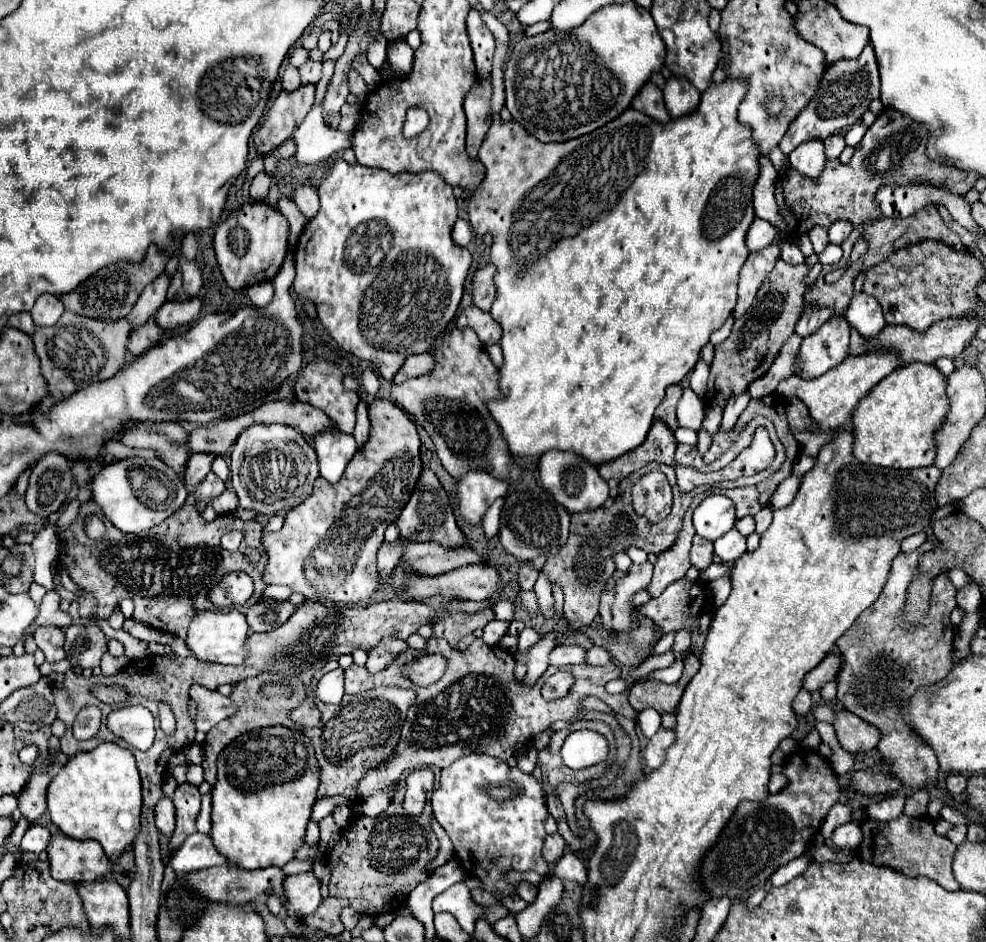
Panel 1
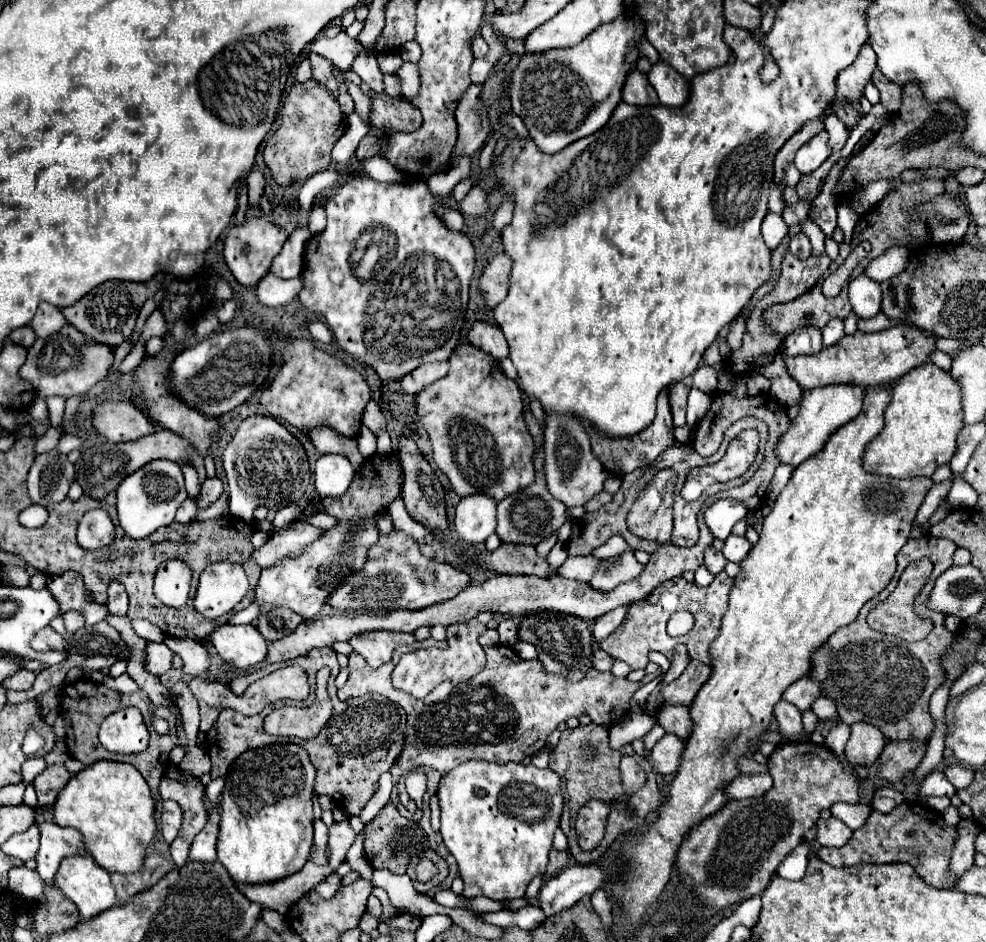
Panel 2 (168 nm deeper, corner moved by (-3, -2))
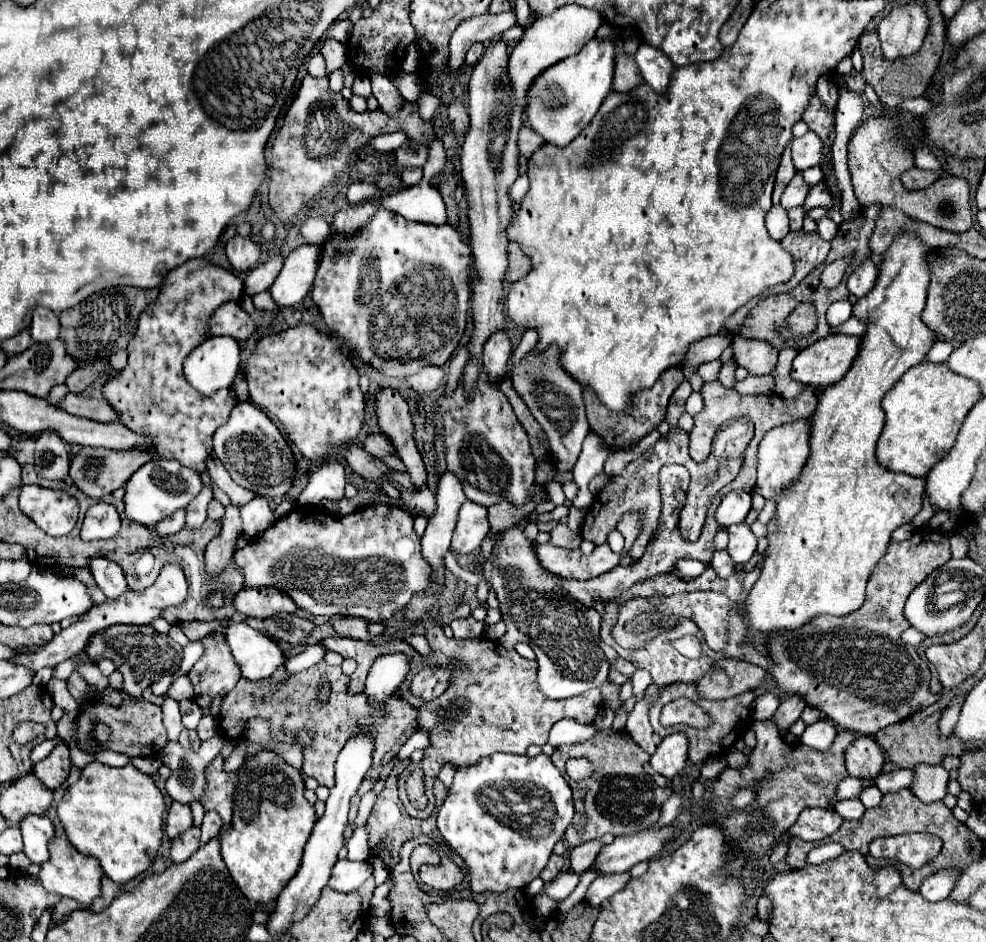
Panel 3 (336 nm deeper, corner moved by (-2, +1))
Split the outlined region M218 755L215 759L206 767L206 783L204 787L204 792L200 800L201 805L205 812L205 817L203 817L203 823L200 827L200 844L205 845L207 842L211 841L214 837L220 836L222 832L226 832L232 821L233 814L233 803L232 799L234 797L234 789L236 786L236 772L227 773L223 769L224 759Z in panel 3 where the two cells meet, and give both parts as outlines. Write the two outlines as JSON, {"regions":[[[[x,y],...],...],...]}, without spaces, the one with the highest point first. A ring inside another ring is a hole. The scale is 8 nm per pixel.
{"regions":[[[[218,755],[206,767],[206,783],[200,800],[204,810],[215,811],[221,817],[224,826],[220,832],[226,832],[232,821],[236,772],[227,773],[223,769],[224,759]]],[[[215,811],[205,812],[202,825],[200,827],[200,844],[205,845],[214,837],[220,836],[220,829],[224,826],[223,821],[219,814]]]]}

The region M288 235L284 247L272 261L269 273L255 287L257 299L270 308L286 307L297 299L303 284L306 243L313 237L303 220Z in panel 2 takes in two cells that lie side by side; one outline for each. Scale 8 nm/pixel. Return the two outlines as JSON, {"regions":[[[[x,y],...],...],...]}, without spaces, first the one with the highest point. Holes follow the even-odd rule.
{"regions":[[[[306,220],[295,227],[288,235],[280,253],[272,261],[269,274],[290,279],[290,277],[295,278],[303,273],[306,243],[310,241],[313,234],[311,234]]],[[[303,273],[285,279],[267,274],[255,287],[257,299],[264,306],[270,308],[286,307],[287,304],[297,299],[301,289],[304,288]]]]}

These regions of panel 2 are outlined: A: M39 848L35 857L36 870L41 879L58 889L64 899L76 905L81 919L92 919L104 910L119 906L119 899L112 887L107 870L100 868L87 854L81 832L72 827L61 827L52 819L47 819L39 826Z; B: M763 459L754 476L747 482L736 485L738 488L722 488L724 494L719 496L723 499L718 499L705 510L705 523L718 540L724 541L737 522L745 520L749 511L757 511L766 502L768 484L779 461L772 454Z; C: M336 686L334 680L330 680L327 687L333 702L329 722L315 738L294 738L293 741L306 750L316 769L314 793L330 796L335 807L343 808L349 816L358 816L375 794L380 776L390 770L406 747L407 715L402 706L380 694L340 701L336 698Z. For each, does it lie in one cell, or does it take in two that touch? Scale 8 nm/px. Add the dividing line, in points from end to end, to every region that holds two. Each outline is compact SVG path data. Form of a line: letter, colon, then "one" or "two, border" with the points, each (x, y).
A: two, border (86, 853), (76, 853), (65, 857), (59, 863), (50, 882), (51, 884)
B: two, border (723, 499), (740, 499), (749, 510)
C: one

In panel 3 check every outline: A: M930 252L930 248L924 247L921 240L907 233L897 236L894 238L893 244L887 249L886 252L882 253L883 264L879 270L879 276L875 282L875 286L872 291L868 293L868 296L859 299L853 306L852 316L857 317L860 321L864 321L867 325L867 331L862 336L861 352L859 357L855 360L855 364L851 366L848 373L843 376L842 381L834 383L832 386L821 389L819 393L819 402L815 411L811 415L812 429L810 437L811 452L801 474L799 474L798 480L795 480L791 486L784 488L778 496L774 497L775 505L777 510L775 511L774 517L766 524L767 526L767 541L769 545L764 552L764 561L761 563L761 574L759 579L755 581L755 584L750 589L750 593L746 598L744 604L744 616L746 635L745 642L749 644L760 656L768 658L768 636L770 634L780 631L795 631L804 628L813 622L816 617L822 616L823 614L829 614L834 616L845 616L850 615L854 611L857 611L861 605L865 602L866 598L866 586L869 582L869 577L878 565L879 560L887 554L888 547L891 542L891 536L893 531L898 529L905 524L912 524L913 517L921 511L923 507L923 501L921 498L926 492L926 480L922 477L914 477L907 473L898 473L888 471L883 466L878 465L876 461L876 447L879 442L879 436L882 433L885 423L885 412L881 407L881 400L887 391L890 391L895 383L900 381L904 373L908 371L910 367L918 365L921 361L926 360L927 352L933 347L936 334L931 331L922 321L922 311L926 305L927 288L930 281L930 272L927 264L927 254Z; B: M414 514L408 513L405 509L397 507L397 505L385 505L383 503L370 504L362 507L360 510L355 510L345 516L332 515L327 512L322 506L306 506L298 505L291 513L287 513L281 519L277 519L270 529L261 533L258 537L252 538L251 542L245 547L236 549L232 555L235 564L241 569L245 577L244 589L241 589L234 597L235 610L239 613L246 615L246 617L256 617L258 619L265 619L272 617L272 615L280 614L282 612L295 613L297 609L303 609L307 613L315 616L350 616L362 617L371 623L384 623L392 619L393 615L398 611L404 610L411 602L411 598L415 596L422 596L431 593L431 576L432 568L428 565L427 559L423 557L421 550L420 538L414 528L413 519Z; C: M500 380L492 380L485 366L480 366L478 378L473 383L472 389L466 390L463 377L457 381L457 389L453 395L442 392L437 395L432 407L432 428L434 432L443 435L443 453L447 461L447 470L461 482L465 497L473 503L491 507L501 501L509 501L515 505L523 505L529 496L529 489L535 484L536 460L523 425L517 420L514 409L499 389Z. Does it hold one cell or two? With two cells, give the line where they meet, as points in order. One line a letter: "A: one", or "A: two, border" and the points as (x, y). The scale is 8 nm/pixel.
A: one
B: two, border (244, 587), (278, 587), (288, 595), (298, 608)
C: one

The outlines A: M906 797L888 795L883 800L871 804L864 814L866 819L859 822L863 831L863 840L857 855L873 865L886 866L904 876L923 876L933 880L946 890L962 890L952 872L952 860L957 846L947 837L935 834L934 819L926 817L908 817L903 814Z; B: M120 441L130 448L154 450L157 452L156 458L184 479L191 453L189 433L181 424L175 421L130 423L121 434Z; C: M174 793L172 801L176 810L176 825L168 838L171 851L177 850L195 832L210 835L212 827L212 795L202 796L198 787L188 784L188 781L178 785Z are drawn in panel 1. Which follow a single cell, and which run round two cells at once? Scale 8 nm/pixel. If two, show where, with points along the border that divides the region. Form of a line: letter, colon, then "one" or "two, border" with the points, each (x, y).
A: two, border (902, 814), (886, 821), (875, 820), (866, 816)
B: one
C: two, border (202, 796), (195, 818), (197, 831)

